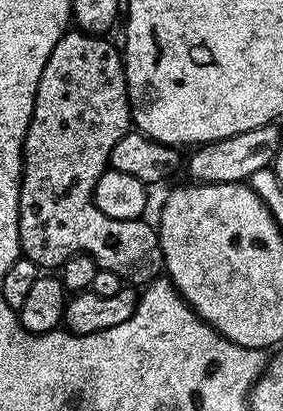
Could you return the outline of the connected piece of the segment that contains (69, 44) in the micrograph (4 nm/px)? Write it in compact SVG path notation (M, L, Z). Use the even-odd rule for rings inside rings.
M69 31L54 43L54 51L50 51L50 59L46 59L46 67L42 67L42 75L38 79L38 91L34 99L34 111L28 124L28 130L24 136L24 167L20 174L20 198L18 199L18 235L20 236L20 252L25 257L29 257L34 264L39 265L41 270L56 271L60 266L67 263L74 255L85 253L94 259L97 269L114 271L121 282L127 283L132 287L144 287L157 280L164 269L164 256L160 246L160 234L155 228L147 225L147 220L131 221L130 219L110 219L110 215L102 215L98 207L92 201L94 187L98 179L104 174L105 169L109 168L108 160L110 151L114 151L114 143L122 139L133 128L132 123L132 103L128 100L128 84L124 74L124 58L121 50L116 49L108 42L109 38L104 35L97 35L87 31Z

